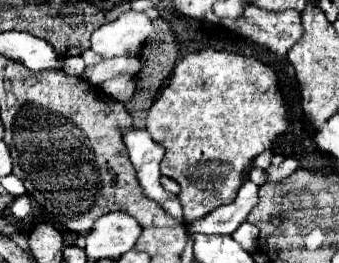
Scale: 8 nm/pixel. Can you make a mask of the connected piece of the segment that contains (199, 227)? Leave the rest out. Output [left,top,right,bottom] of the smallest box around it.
[187,181,259,235]

